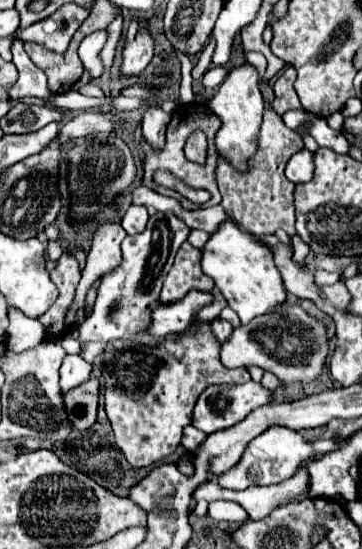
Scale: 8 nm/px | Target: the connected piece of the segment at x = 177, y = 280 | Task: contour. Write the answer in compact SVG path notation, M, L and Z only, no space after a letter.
M184 243L178 249L178 255L174 259L174 265L164 281L160 301L162 305L170 305L174 301L184 299L184 295L192 289L212 289L214 281L206 277L198 265L198 249L194 249L190 243Z

